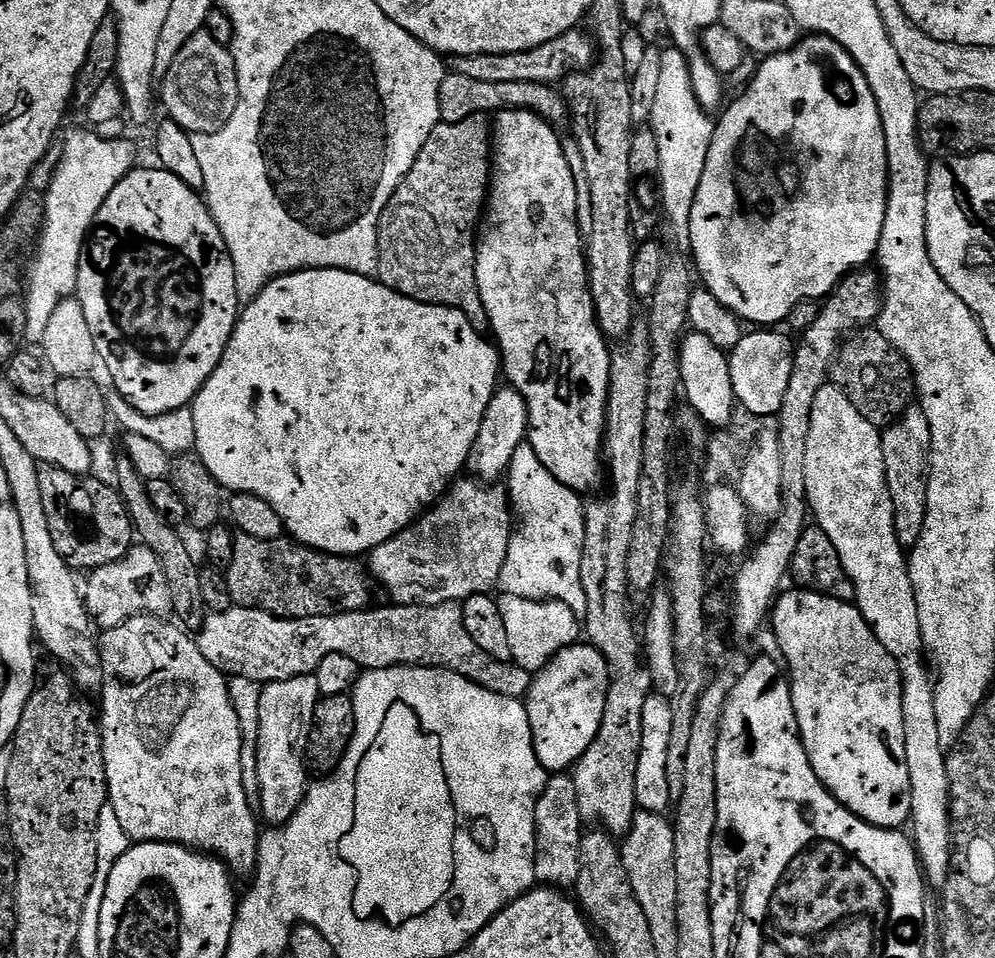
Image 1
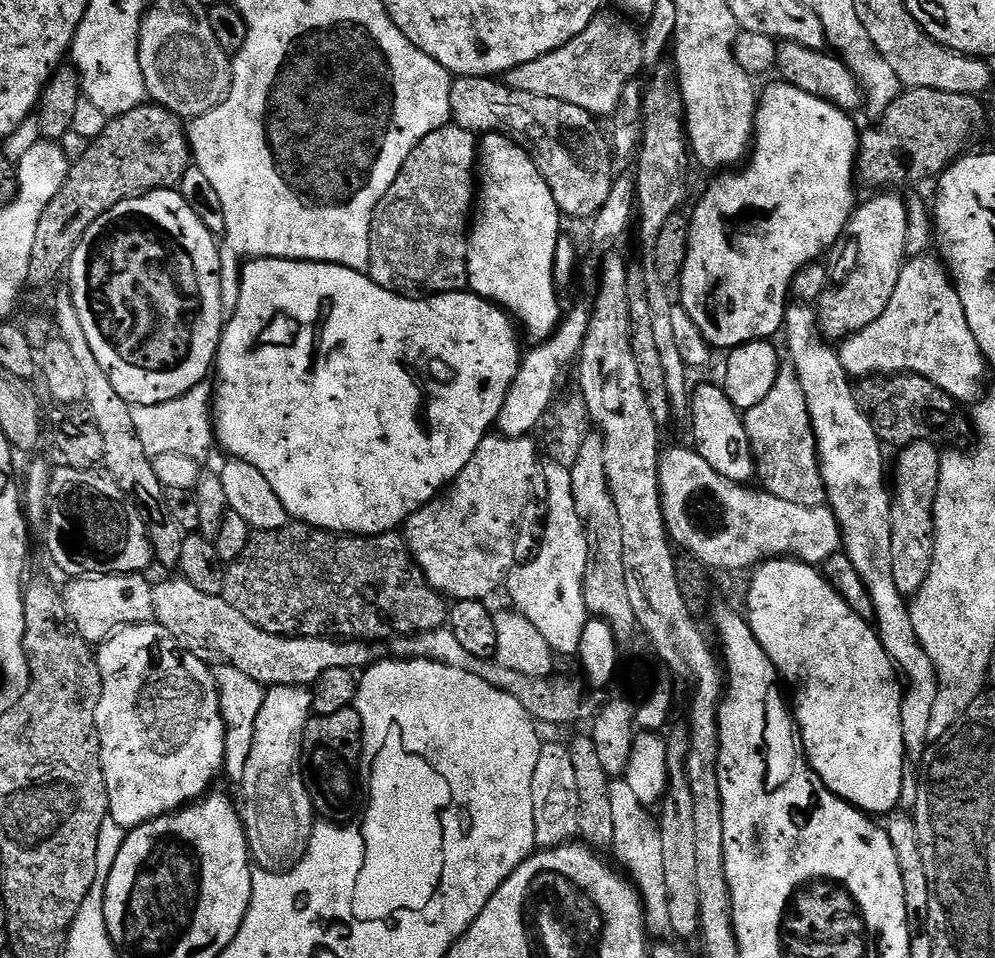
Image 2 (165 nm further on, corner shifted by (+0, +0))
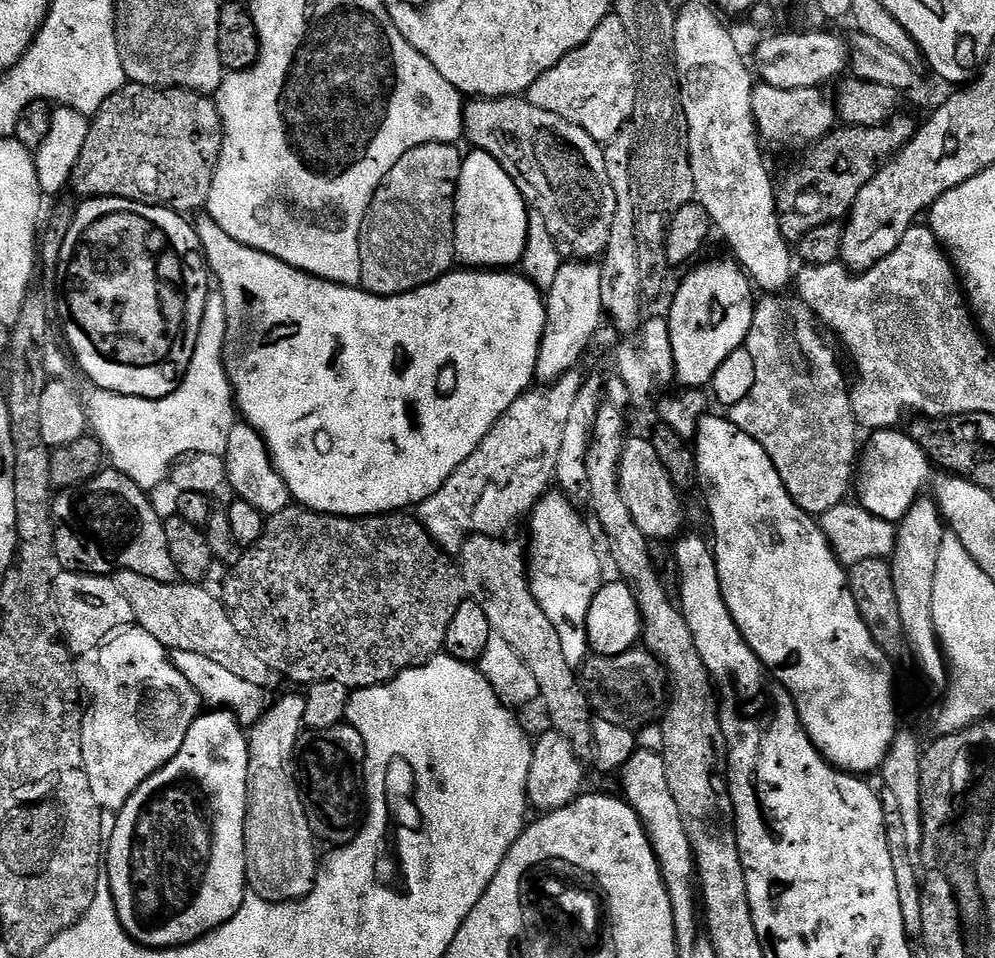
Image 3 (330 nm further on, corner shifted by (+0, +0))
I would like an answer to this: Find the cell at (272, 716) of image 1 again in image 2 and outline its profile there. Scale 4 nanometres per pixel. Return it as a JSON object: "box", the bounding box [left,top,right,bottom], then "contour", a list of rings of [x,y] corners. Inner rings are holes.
{"box":[238,684,314,874],"contour":[[[277,684],[265,691],[262,710],[258,710],[258,722],[254,722],[254,742],[250,750],[250,758],[246,758],[246,774],[243,782],[238,786],[239,791],[244,791],[244,808],[242,804],[239,814],[244,822],[244,833],[248,839],[251,859],[268,872],[283,874],[298,866],[298,862],[306,854],[312,837],[314,809],[310,794],[306,790],[304,767],[300,764],[302,742],[308,720],[312,715],[314,715],[312,693],[307,687],[298,684],[290,686]]]}

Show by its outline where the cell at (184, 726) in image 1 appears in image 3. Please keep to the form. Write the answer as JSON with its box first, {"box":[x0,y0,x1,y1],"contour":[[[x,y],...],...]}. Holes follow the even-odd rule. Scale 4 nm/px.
{"box":[82,626,202,810],"contour":[[[129,626],[113,635],[99,649],[100,656],[100,685],[96,688],[96,693],[92,696],[92,704],[87,705],[84,713],[84,729],[82,730],[82,762],[86,770],[86,778],[90,778],[90,790],[94,790],[94,798],[99,802],[101,808],[105,810],[119,810],[126,806],[126,802],[136,793],[138,788],[162,766],[166,766],[166,762],[170,762],[172,758],[182,750],[182,744],[186,742],[187,735],[190,734],[190,728],[196,717],[202,712],[202,697],[200,693],[194,690],[194,686],[184,677],[182,670],[176,665],[175,659],[170,655],[169,649],[162,646],[162,642],[158,642],[158,638],[154,638],[154,634],[150,634],[139,626]]]}

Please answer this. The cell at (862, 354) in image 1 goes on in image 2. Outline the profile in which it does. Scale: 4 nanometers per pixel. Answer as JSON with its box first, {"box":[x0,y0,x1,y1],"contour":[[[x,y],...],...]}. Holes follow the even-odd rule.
{"box":[854,372,969,450],"contour":[[[912,372],[864,378],[855,385],[854,391],[858,406],[870,426],[874,426],[874,434],[878,434],[881,445],[893,444],[893,449],[899,450],[919,440],[956,440],[964,431],[969,431],[969,417],[960,413],[958,401],[934,386],[934,382]]]}

